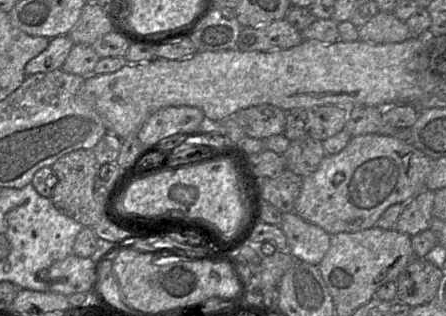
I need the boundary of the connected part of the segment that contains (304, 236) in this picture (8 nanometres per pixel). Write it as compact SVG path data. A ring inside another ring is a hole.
M295 212L282 214L280 228L284 232L288 252L295 260L318 265L330 246L330 234Z

